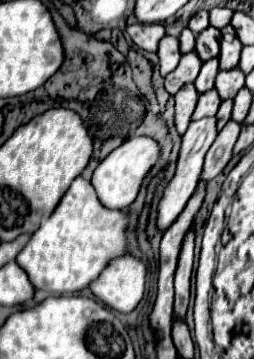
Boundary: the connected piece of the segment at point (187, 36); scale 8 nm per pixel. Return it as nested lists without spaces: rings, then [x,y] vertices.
[[[187,27],[183,29],[181,37],[179,37],[179,43],[181,43],[181,53],[187,53],[187,51],[193,51],[195,49],[195,33]]]

